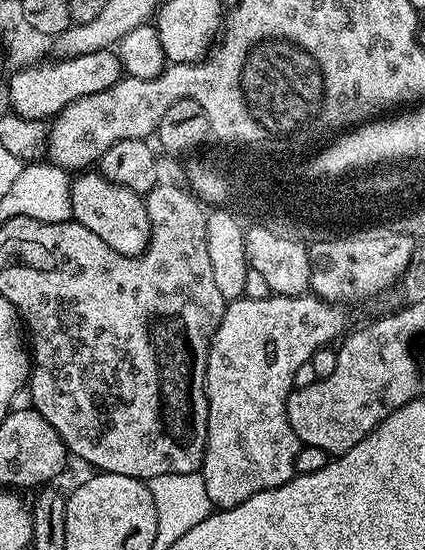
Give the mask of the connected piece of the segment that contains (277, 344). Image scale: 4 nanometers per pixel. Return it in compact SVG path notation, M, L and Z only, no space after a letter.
M314 293L306 295L270 295L269 297L261 297L260 299L248 299L244 297L241 299L232 299L228 302L225 313L221 317L221 325L217 325L217 329L211 335L211 348L207 354L206 367L207 448L203 454L201 474L205 481L205 489L209 492L211 502L216 508L236 507L237 505L241 505L241 501L249 501L249 497L253 497L253 493L261 493L265 489L277 489L295 478L297 474L295 461L302 443L297 437L297 433L293 433L293 425L289 425L289 417L287 416L287 399L293 390L293 373L297 373L297 369L301 369L303 363L309 362L313 365L313 373L317 377L328 375L337 369L336 348L334 346L323 346L334 335L340 334L339 336L342 336L344 334L343 326L347 323L347 315L343 311L346 310L342 306L332 305L320 299Z

